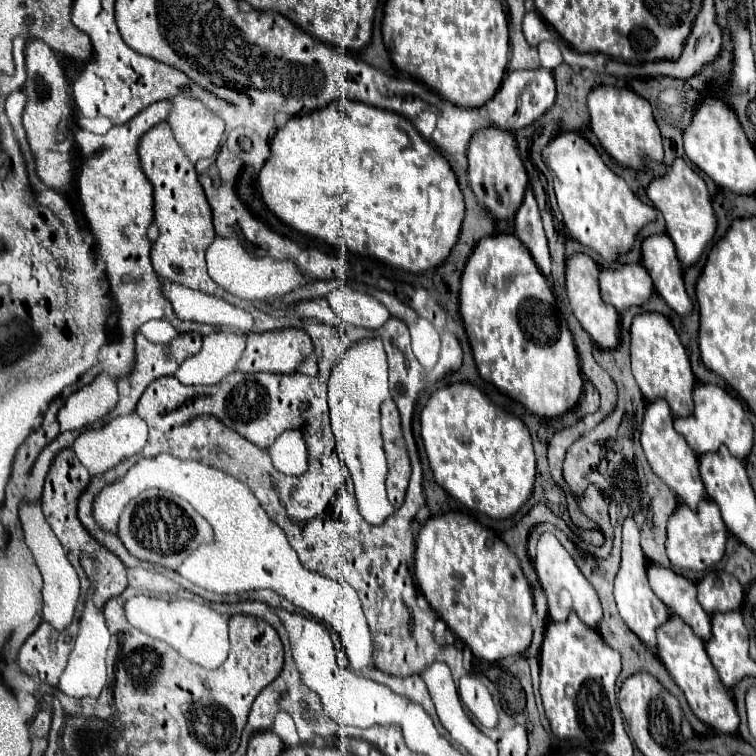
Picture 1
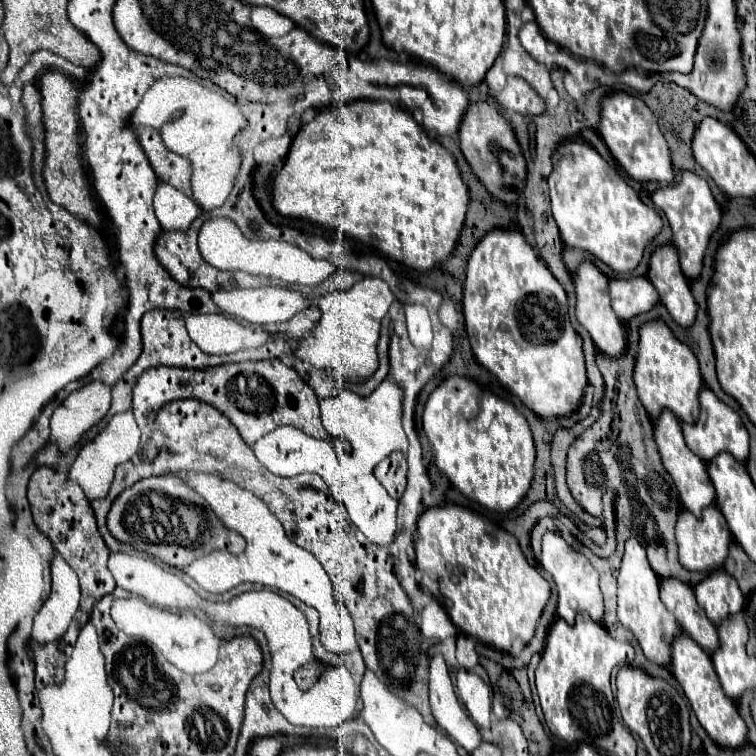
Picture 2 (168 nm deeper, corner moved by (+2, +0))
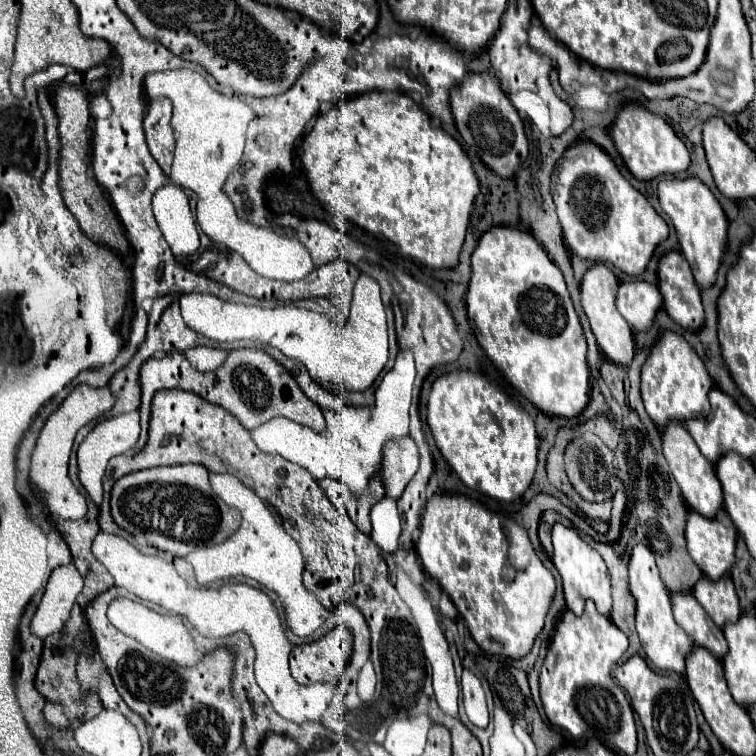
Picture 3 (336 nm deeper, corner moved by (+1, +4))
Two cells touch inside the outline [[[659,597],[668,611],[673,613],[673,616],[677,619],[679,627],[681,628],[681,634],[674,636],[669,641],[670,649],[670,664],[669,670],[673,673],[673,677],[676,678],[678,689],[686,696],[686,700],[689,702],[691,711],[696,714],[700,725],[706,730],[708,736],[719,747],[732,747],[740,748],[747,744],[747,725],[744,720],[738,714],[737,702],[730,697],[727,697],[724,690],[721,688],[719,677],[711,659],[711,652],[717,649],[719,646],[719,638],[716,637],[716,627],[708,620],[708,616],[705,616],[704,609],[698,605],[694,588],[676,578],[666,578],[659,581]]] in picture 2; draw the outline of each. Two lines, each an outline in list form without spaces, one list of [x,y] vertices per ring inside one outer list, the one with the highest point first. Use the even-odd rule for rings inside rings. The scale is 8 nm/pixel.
[[[676,578],[659,581],[659,597],[677,619],[682,632],[688,634],[703,649],[713,652],[719,646],[716,627],[698,605],[694,588]]]
[[[681,632],[678,636],[674,636],[674,638],[669,641],[669,649],[670,664],[668,668],[673,673],[673,677],[676,678],[678,689],[680,689],[681,693],[686,696],[691,711],[696,714],[700,725],[702,725],[702,728],[706,730],[708,736],[711,737],[719,747],[740,748],[747,744],[748,728],[746,722],[744,722],[740,717],[740,714],[738,714],[737,702],[730,699],[730,697],[727,697],[724,690],[721,688],[719,677],[717,676],[711,659],[711,652],[703,649],[700,644],[684,632]]]

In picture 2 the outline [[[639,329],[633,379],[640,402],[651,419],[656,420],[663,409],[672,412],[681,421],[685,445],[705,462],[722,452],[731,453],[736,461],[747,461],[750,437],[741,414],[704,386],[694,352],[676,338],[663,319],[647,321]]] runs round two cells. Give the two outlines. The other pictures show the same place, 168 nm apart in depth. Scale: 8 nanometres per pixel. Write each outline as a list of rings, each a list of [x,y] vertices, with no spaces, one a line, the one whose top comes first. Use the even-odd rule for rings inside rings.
[[[663,319],[647,321],[639,329],[633,379],[642,406],[652,420],[657,419],[661,410],[668,409],[681,423],[693,424],[699,418],[699,394],[704,386],[694,352],[676,338]]]
[[[703,386],[699,394],[700,411],[699,418],[693,424],[681,423],[685,445],[687,445],[697,457],[708,462],[722,452],[731,453],[736,461],[748,460],[750,437],[740,418],[740,412],[724,404],[714,391]]]

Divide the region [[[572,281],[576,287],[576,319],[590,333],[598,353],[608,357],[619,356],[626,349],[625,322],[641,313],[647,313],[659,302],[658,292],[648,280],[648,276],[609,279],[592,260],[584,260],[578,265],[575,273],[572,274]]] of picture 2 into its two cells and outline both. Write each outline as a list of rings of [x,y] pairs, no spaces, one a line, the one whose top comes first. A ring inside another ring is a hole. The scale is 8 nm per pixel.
[[[584,260],[578,265],[575,273],[572,274],[572,281],[574,287],[576,287],[576,319],[590,333],[590,338],[594,341],[598,353],[608,355],[608,357],[616,357],[624,353],[627,346],[625,322],[620,321],[616,313],[613,313],[607,291],[609,277],[604,275],[592,260]]]
[[[648,276],[629,279],[611,278],[607,291],[613,313],[616,313],[623,322],[627,322],[641,313],[647,313],[659,302],[658,292],[648,280]]]

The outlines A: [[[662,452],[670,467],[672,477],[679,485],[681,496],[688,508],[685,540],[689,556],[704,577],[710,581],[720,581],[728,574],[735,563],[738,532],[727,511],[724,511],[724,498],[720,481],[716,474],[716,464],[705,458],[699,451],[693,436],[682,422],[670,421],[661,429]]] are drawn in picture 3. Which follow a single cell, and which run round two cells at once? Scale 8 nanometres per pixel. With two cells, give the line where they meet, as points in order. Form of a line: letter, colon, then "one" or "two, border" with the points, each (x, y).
A: two, border (722, 509), (710, 518), (696, 510), (688, 510)

